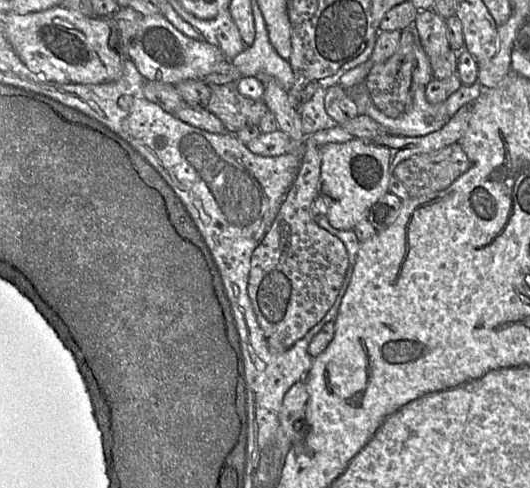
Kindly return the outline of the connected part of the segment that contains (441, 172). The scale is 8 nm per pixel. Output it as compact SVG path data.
M457 142L400 162L393 177L403 182L410 197L422 197L446 189L469 167L470 161Z

